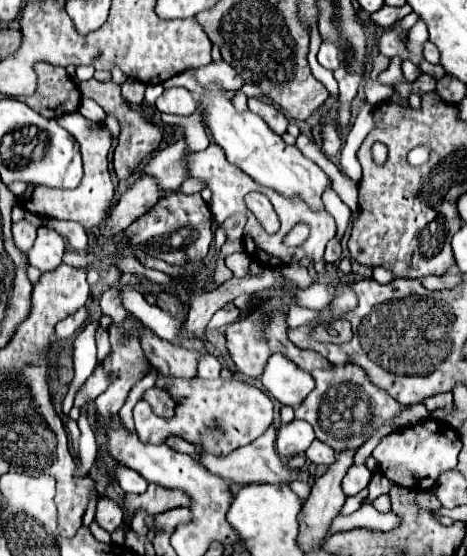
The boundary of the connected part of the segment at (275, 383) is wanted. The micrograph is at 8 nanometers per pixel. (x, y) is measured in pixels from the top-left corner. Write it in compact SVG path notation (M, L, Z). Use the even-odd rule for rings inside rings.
M284 354L270 356L260 380L272 398L288 406L300 406L314 388L312 376L304 370L298 370L298 366L286 360Z

